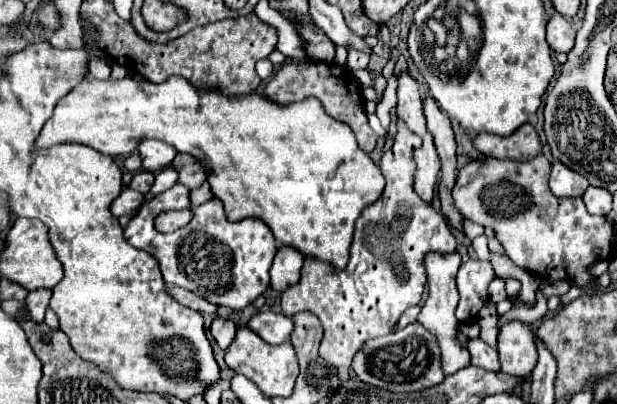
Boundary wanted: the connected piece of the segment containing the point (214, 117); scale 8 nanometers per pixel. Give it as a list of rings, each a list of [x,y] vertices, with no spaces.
[[[86,77],[86,81],[82,81],[80,85],[76,85],[66,97],[62,97],[54,109],[54,115],[44,123],[42,131],[40,131],[40,137],[36,141],[38,147],[52,147],[52,145],[58,145],[58,143],[66,143],[66,141],[78,141],[78,143],[84,143],[84,145],[90,145],[92,149],[100,151],[100,153],[106,153],[110,157],[116,157],[116,155],[130,155],[132,151],[136,151],[136,147],[140,145],[142,139],[158,139],[158,141],[164,141],[168,145],[172,145],[178,153],[188,153],[192,155],[206,171],[208,171],[208,183],[212,187],[212,193],[214,197],[218,197],[222,203],[224,203],[224,211],[226,211],[226,217],[230,221],[240,221],[240,219],[246,219],[246,217],[256,217],[260,221],[264,221],[278,243],[282,245],[292,245],[296,247],[302,255],[312,255],[316,259],[322,259],[322,261],[330,261],[332,265],[336,265],[336,269],[344,269],[346,261],[348,261],[348,249],[350,249],[350,243],[352,243],[352,233],[354,233],[354,221],[358,219],[358,213],[368,205],[368,203],[374,203],[382,189],[384,189],[384,177],[380,173],[380,169],[376,167],[376,163],[358,147],[356,139],[354,139],[354,133],[352,129],[346,125],[346,123],[340,123],[336,119],[332,119],[324,109],[322,109],[322,103],[316,99],[316,97],[310,97],[310,99],[304,99],[304,101],[298,101],[298,103],[290,103],[290,105],[278,105],[274,101],[268,101],[264,95],[258,95],[258,93],[250,93],[248,97],[228,97],[224,93],[220,93],[218,89],[196,89],[194,85],[190,85],[188,79],[184,77],[168,77],[164,83],[150,83],[150,81],[134,81],[130,77],[126,79],[106,79],[106,81],[98,81],[94,77]]]

